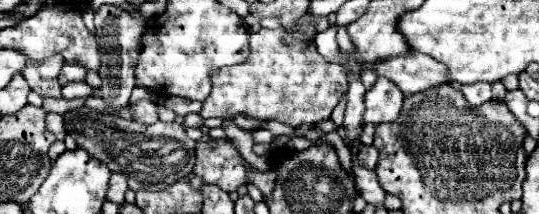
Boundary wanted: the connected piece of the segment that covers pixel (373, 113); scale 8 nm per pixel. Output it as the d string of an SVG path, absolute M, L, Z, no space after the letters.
M379 78L371 90L365 94L365 122L381 124L381 122L395 122L399 118L403 106L403 92L395 88L389 78Z

